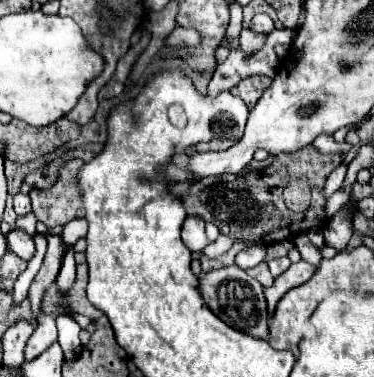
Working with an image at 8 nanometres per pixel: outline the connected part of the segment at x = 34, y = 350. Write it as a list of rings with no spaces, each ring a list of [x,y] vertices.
[[[42,314],[38,316],[38,326],[26,344],[26,360],[34,360],[40,356],[52,342],[56,342],[56,318],[58,314]]]

